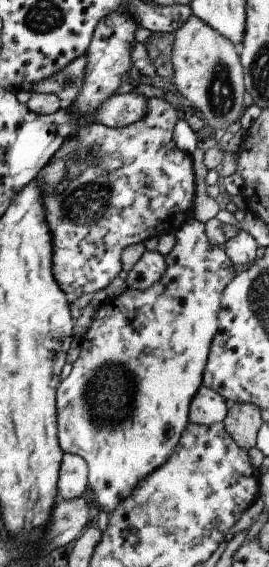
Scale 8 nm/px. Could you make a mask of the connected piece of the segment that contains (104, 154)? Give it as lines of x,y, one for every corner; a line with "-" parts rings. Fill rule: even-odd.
149,97
148,117
122,128
93,123
79,127
70,146
55,152
33,177
43,197
45,221
51,233
51,273
68,297
104,289
121,270
119,257
125,247
164,233
174,234
191,215
195,175
190,155
179,151
172,140
177,120
173,105
163,97

